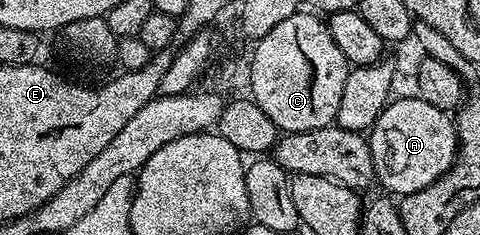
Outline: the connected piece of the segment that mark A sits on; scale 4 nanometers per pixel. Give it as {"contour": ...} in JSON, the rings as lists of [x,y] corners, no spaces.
{"contour":[[[411,97],[411,99],[391,98],[380,113],[380,117],[368,132],[368,142],[374,165],[374,178],[377,186],[383,187],[383,192],[394,197],[411,195],[436,181],[454,163],[458,154],[458,128],[455,120],[436,105],[428,105],[428,101]]]}

